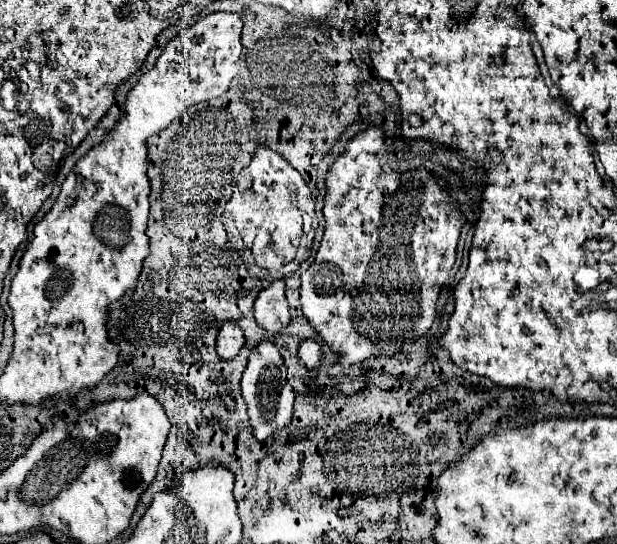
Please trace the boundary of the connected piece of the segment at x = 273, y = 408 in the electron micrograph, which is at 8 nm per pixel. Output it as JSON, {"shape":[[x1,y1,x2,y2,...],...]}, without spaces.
{"shape":[[260,341,260,345,252,349,242,375,242,397,246,399,250,425,254,427,254,437,258,437,258,441,264,441,266,437,282,431,290,423,294,391,286,381,284,357,280,355,274,341]]}

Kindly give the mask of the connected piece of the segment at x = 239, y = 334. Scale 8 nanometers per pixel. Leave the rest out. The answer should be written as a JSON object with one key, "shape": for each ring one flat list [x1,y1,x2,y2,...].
{"shape":[[228,319,218,333,218,343,216,343,218,355,224,359,234,359,240,353,242,345,244,345,244,331]]}

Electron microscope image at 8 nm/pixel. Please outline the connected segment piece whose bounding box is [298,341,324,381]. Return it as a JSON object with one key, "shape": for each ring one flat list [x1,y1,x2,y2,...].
{"shape":[[304,341,298,349,298,357,302,359,302,363,306,365,306,369,310,371,310,379,316,381,316,371,318,371,318,365,320,361,324,359,324,353,320,349,320,345,316,341]]}

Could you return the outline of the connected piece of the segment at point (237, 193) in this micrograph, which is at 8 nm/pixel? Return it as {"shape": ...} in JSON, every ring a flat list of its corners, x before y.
{"shape":[[254,153,248,167,240,171,226,211,236,217,236,227,262,269,280,269,296,257,302,237,302,215,312,203,312,193,304,177,278,153]]}

